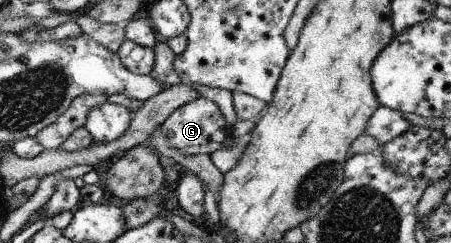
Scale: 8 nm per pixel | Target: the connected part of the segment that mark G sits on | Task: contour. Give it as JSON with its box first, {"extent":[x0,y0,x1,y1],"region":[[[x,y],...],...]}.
{"extent":[159,96,232,155],"region":[[[202,96],[176,108],[159,125],[159,128],[162,135],[168,139],[169,146],[186,155],[210,155],[223,145],[228,135],[232,135],[228,120],[222,115],[217,104]]]}

